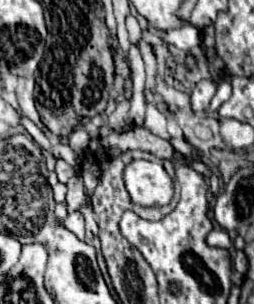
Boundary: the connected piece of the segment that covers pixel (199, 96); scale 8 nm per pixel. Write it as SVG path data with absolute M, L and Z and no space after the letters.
M201 80L195 90L191 92L191 108L195 114L203 114L209 108L209 102L217 90L217 84L213 80Z

